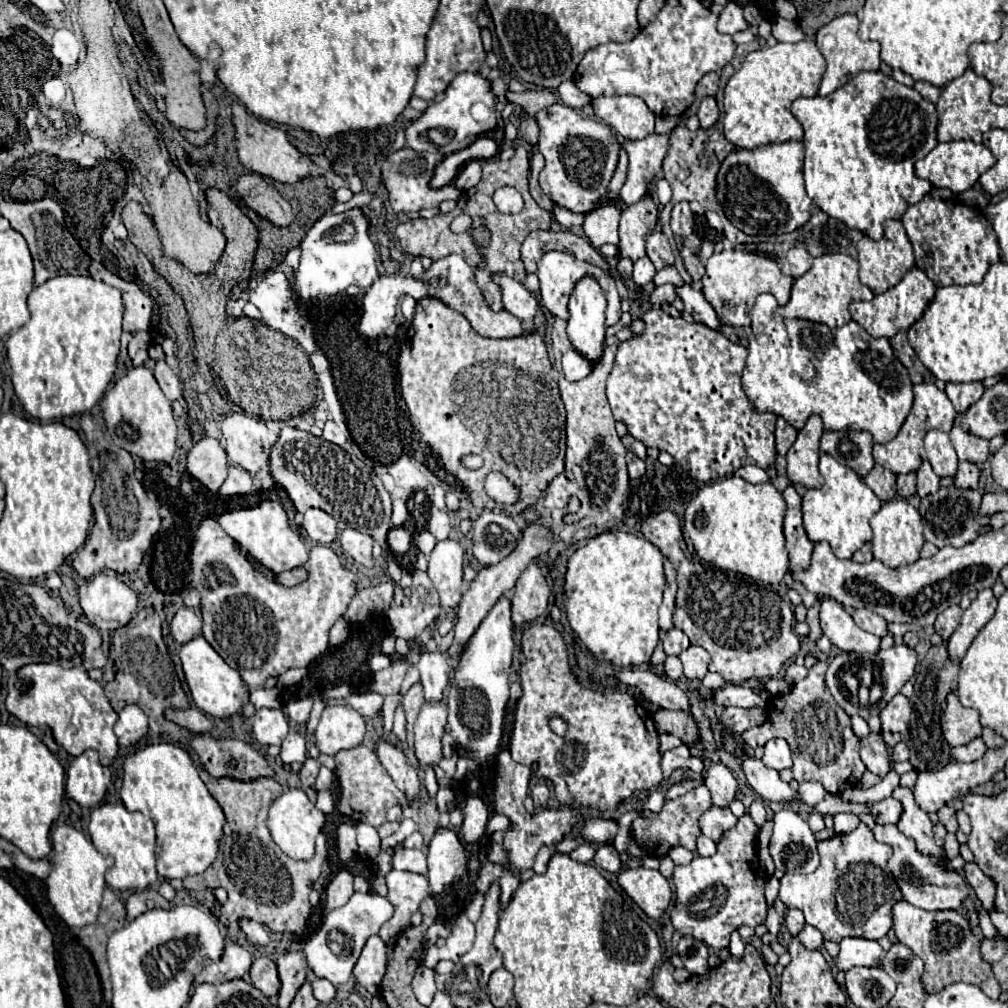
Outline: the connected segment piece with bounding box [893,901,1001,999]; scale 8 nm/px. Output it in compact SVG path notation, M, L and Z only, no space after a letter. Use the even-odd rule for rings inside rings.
M905 901L893 907L893 929L901 943L913 949L925 961L921 985L925 993L939 993L943 987L963 981L983 987L991 999L999 999L1001 987L995 979L993 965L981 957L981 941L971 933L969 921L957 911L923 911Z

